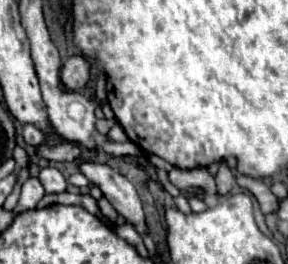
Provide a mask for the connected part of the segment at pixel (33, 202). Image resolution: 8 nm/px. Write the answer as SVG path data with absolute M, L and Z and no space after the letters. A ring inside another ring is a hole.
M26 179L22 185L22 195L18 201L18 211L28 211L38 205L38 201L44 197L44 189L38 179Z

